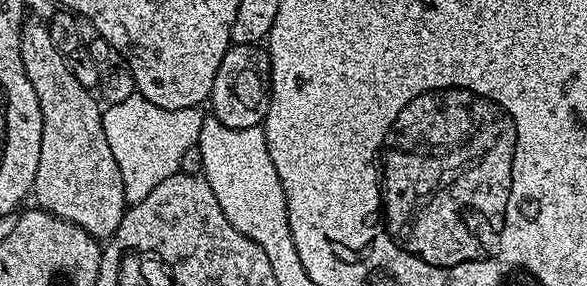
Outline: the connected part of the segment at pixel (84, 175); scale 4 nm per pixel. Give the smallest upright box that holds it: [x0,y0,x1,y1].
[19,17,127,241]

